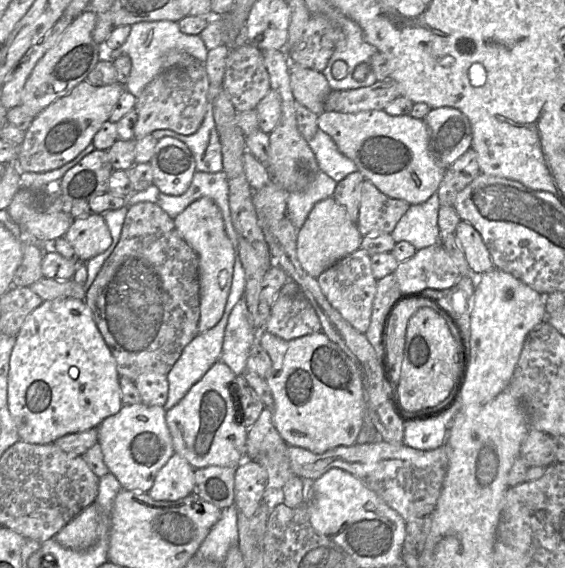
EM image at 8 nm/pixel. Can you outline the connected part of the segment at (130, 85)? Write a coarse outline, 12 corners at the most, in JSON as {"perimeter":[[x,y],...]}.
{"perimeter":[[169,20],[138,22],[111,60],[131,59],[125,91],[138,97],[161,72],[162,58],[182,50],[204,64],[199,35]]}

